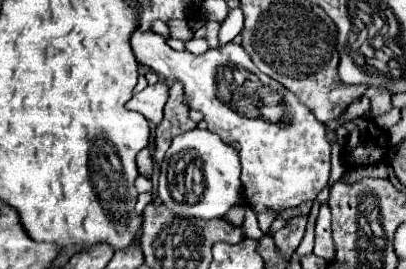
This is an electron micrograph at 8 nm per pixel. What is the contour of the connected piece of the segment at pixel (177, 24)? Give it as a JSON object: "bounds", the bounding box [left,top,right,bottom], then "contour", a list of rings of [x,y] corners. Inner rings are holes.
{"bounds":[168,20,194,42],"contour":[[[171,20],[168,22],[171,37],[184,42],[193,38],[194,32],[188,27],[186,20]]]}

